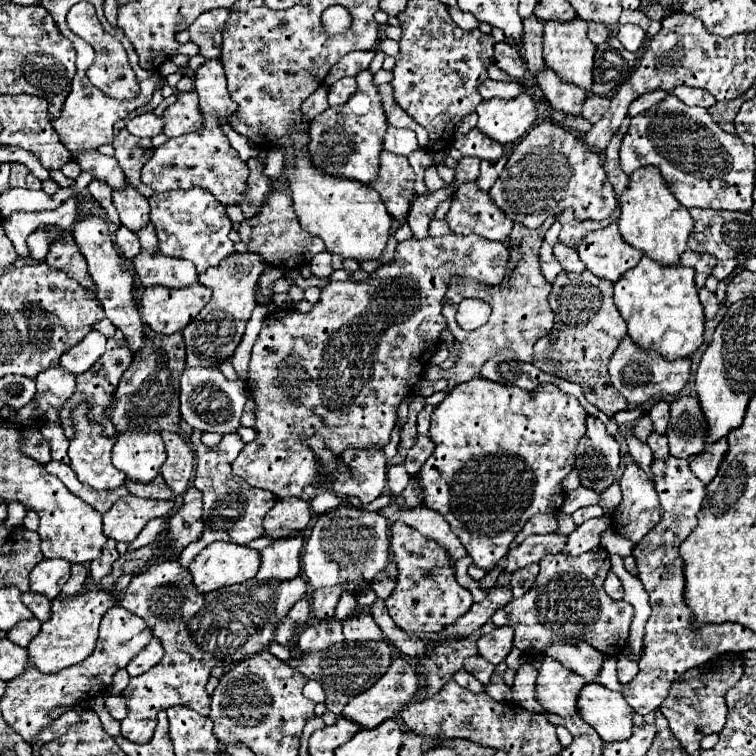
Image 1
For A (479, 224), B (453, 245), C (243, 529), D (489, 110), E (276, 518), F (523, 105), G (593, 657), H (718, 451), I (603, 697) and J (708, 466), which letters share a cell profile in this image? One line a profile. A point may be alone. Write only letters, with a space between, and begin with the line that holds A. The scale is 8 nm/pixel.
A
B
C
D F
E
G
H J
I

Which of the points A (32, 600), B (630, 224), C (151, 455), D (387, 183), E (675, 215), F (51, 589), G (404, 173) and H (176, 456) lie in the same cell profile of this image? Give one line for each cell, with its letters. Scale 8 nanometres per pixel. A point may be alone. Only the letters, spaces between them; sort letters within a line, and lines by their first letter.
A
B E
C
D G
F
H

